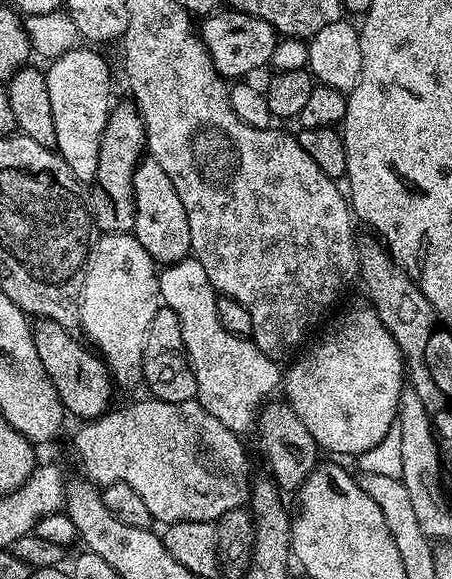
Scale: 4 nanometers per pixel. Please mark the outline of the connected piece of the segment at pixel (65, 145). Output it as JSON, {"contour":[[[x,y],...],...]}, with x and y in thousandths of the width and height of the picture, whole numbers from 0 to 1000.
{"contour":[[[168,83],[139,90],[106,109],[100,121],[104,159],[113,164],[113,200],[122,207],[124,261],[148,283],[173,316],[204,316],[210,290],[219,290],[219,249],[228,235],[228,221],[241,206],[246,174],[241,176],[241,121],[232,116],[232,100],[215,83]]]}

